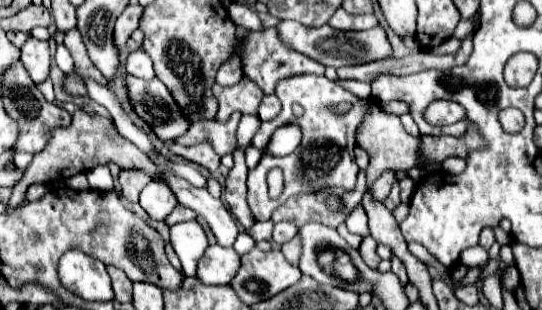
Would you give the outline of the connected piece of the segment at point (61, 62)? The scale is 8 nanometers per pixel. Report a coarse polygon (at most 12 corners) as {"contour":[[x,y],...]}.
{"contour":[[57,45],[55,61],[63,73],[73,73],[73,57]]}

